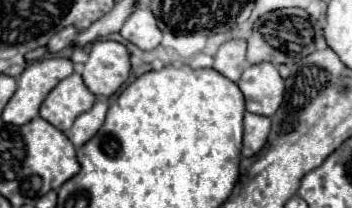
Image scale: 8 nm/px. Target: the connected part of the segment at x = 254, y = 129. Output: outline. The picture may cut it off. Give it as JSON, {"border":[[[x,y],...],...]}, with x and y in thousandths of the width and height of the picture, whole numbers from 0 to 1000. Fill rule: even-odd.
{"border":[[[696,538],[696,577],[690,577],[690,721],[685,721],[685,740],[696,760],[724,750],[753,702],[764,625],[770,625],[770,567]]]}

